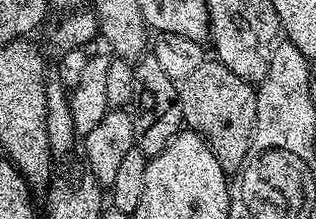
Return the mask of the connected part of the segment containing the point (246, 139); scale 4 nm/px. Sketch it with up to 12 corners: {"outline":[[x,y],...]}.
{"outline":[[218,60],[179,86],[183,125],[229,176],[249,156],[256,87]]}

